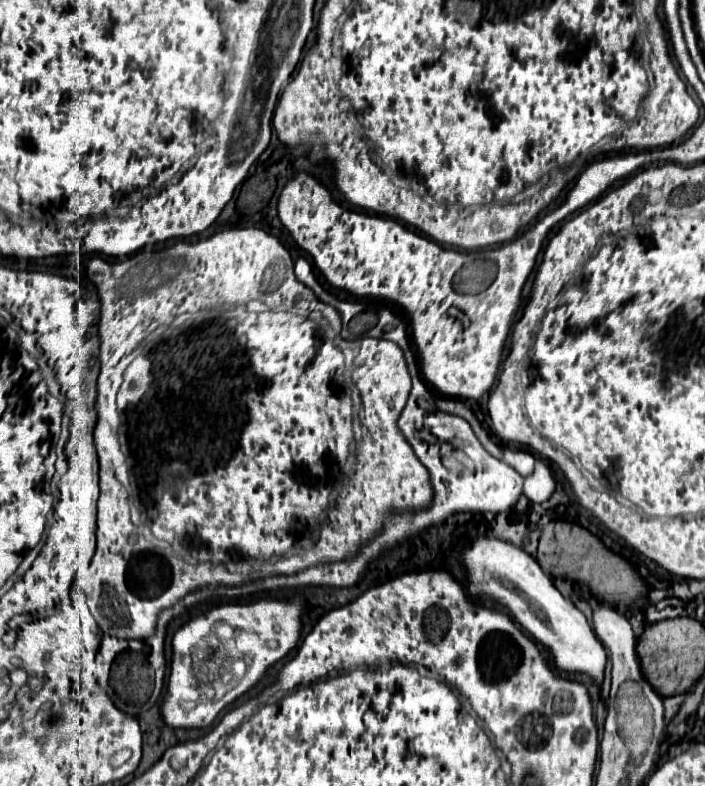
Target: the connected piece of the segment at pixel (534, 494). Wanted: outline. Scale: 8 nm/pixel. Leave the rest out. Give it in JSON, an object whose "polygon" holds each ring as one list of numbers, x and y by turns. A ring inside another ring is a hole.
{"polygon":[[537,462,535,470,525,478,523,494,531,502,541,504,541,502,549,500,549,496,553,494,553,490,555,490,555,482,553,482,553,476,551,476,549,468,543,462]]}

